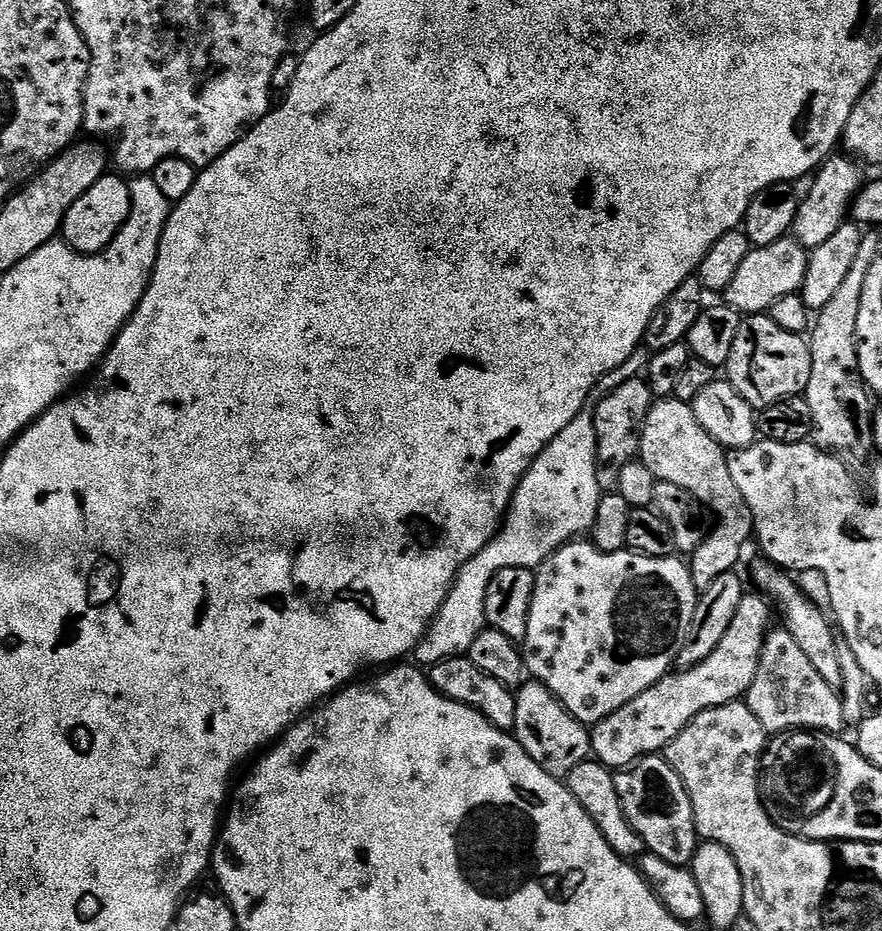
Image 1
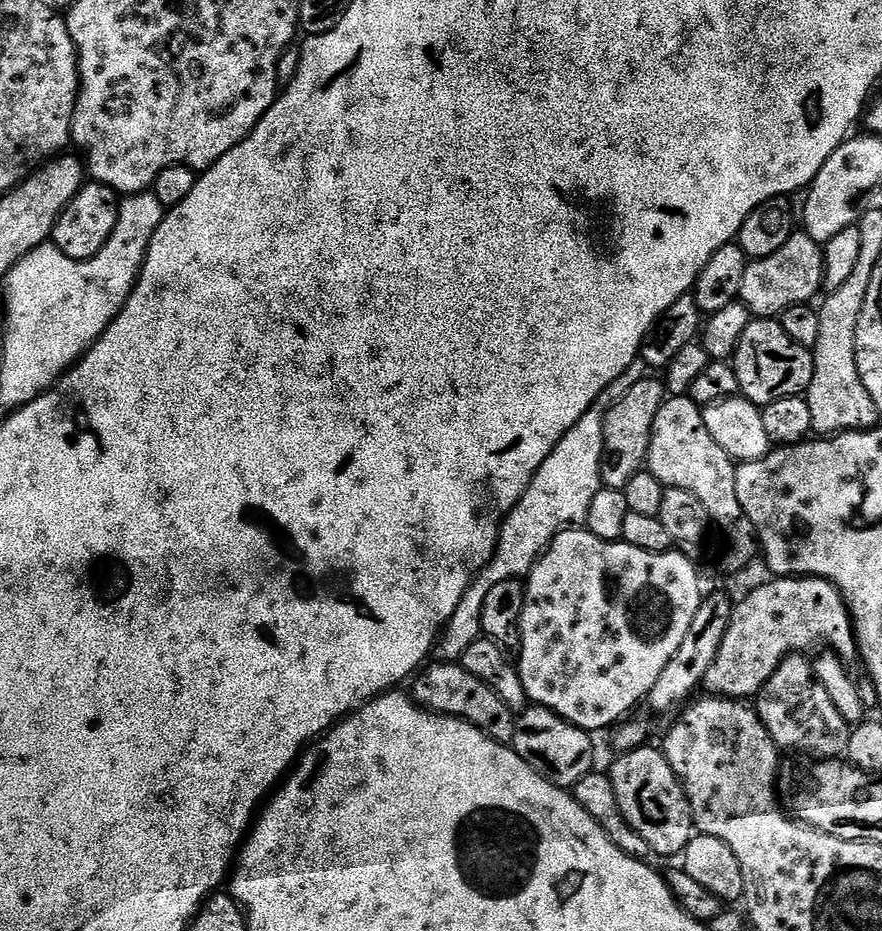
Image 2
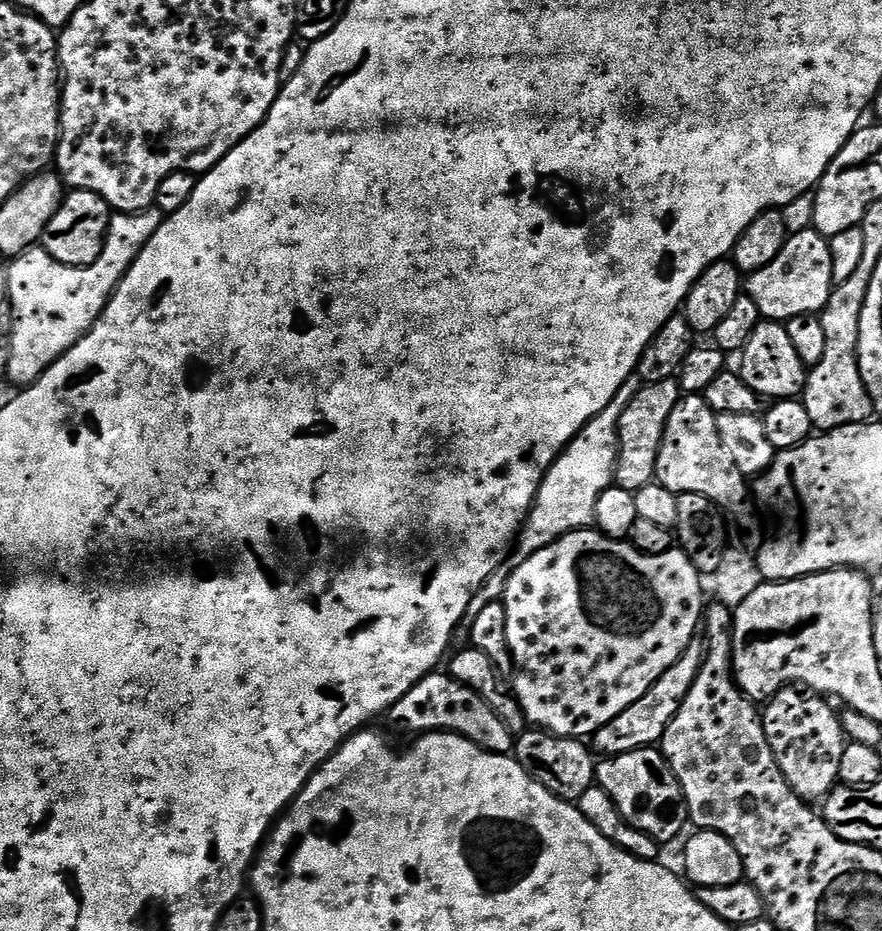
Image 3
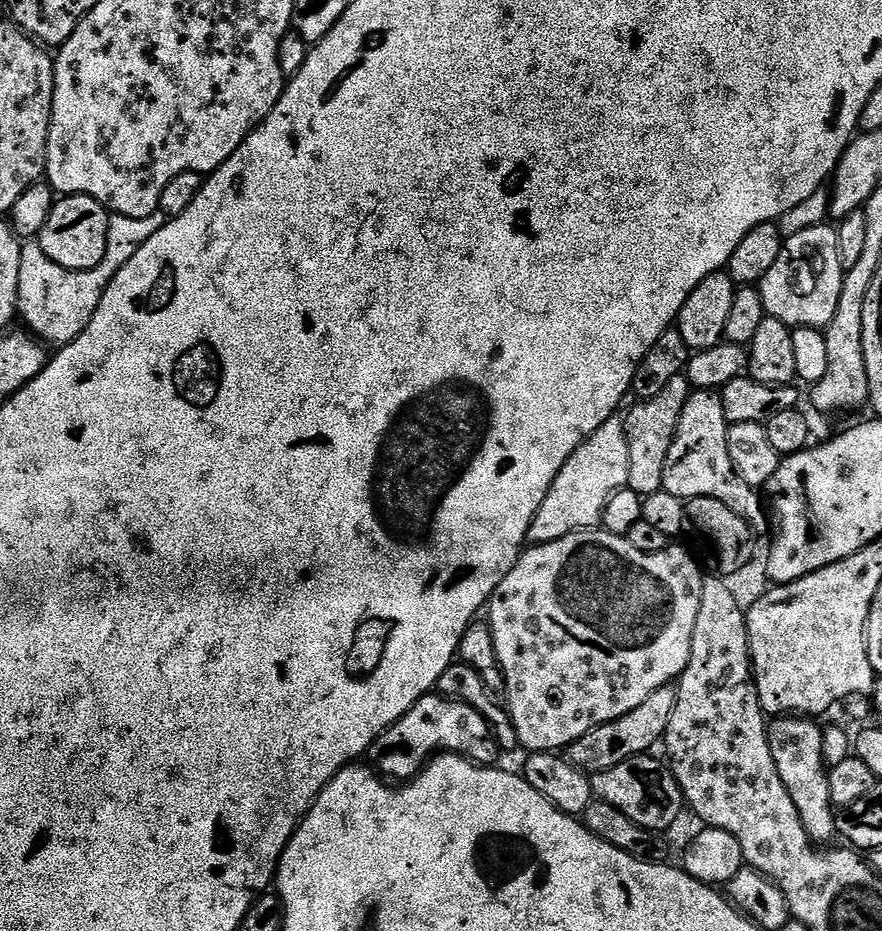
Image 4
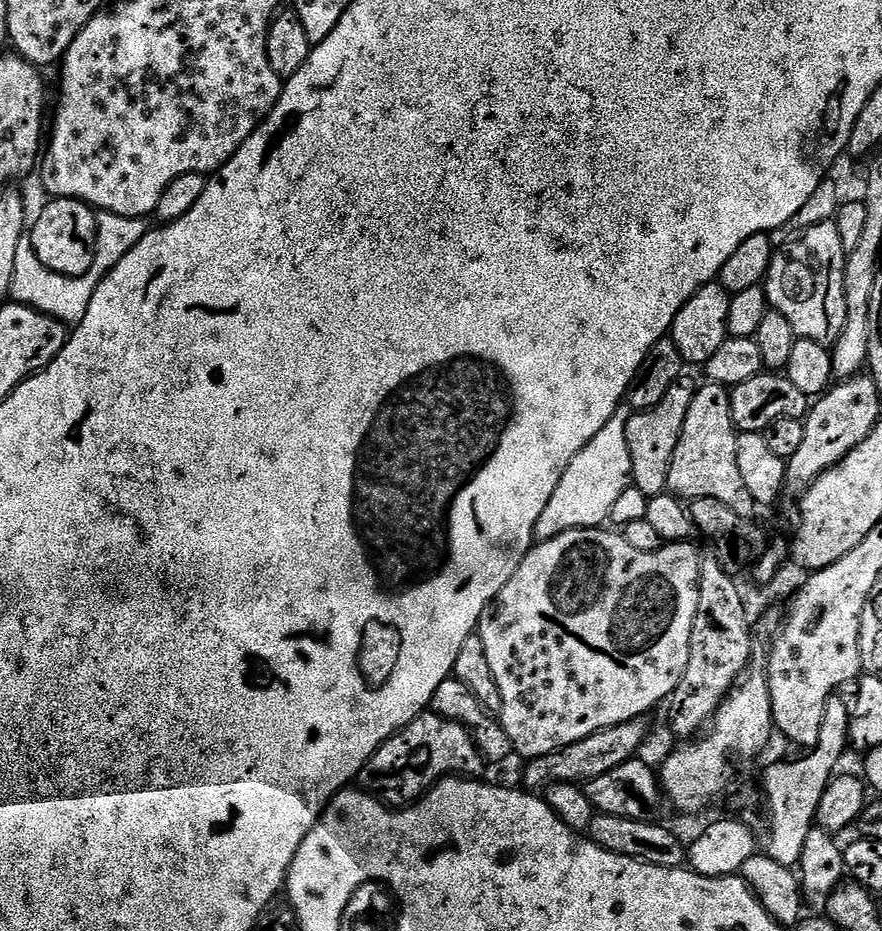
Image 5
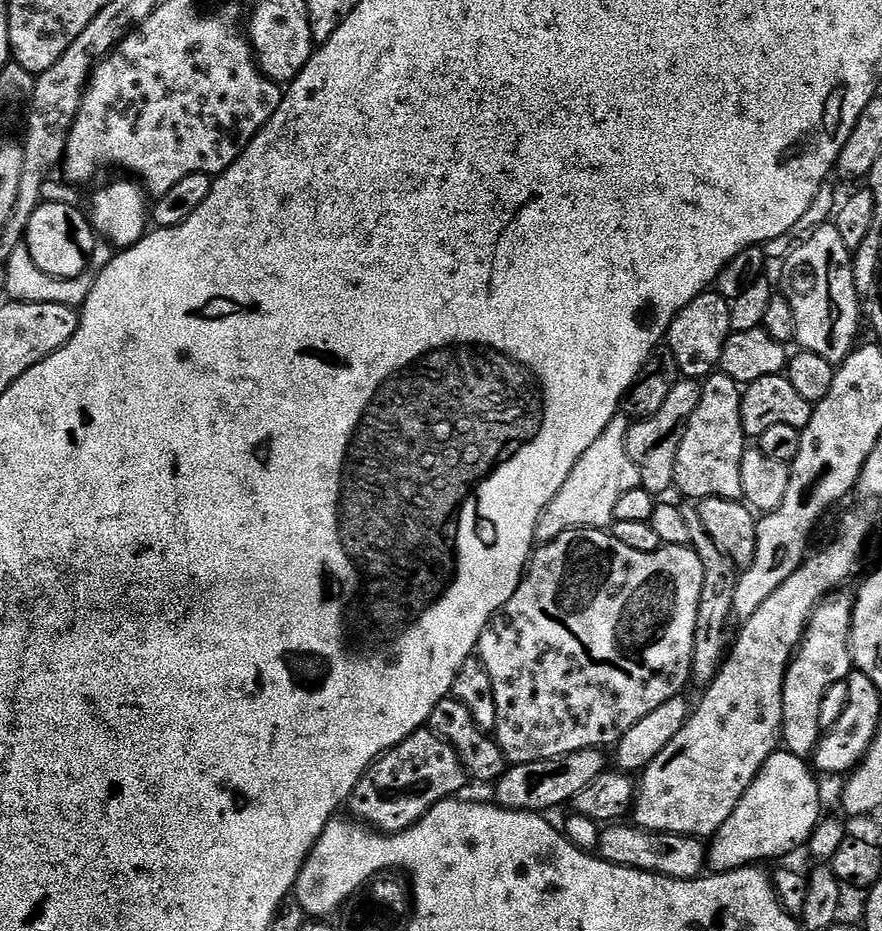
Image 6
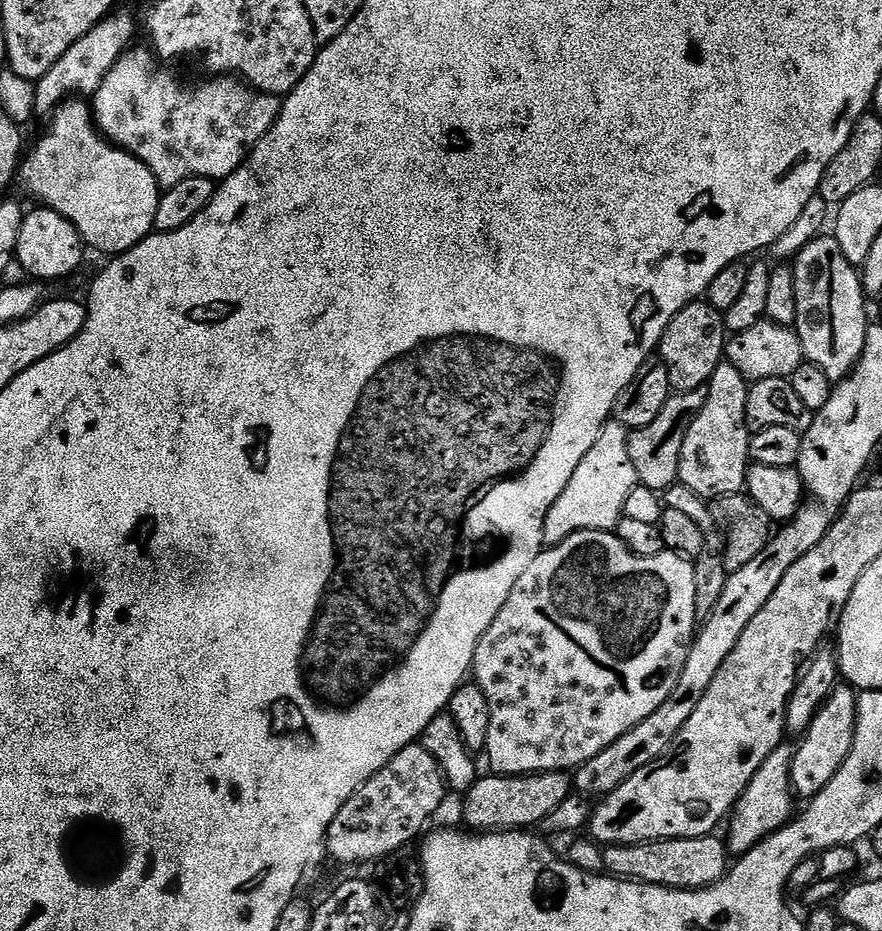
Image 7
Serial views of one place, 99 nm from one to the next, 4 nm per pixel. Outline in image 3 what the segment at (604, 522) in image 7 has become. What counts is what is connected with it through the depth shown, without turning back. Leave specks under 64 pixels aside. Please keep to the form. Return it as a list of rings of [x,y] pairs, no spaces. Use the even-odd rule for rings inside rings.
[[[636,374],[622,382],[622,390],[614,394],[610,406],[606,406],[602,414],[590,418],[590,422],[586,422],[584,429],[564,447],[559,458],[549,466],[532,509],[528,512],[528,518],[515,541],[514,556],[517,561],[530,558],[530,554],[554,543],[559,536],[587,529],[593,523],[599,496],[614,484],[616,455],[620,449],[616,423],[620,420],[622,410],[626,410],[626,406],[641,387],[642,381]]]

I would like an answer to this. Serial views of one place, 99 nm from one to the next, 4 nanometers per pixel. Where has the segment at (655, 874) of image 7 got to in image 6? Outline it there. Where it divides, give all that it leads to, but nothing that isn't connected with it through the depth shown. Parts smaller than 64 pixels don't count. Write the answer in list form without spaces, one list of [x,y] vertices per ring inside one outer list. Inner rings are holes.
[[[612,822],[601,827],[596,852],[611,864],[657,872],[675,880],[697,879],[706,868],[706,844],[703,839],[676,836],[672,832],[647,832],[632,822]]]

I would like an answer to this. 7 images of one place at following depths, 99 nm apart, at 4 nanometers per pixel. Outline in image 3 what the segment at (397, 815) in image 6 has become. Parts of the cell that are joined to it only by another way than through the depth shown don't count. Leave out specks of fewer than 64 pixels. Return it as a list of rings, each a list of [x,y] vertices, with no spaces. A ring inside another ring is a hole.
[[[437,670],[423,676],[393,708],[386,713],[389,720],[400,732],[412,732],[411,734],[423,734],[426,732],[457,732],[462,738],[477,744],[482,750],[490,750],[494,754],[509,755],[514,748],[514,734],[506,730],[506,722],[490,710],[490,702],[482,698],[470,686],[458,682],[447,671]]]

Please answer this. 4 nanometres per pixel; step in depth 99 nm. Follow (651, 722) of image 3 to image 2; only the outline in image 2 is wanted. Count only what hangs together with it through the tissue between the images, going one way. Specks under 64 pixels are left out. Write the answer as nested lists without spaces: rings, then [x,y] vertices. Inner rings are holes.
[[[712,592],[709,596],[707,593],[701,599],[698,614],[694,614],[694,622],[690,622],[690,630],[686,630],[682,646],[678,646],[678,654],[674,654],[674,658],[666,662],[666,670],[658,674],[658,682],[654,682],[654,686],[648,692],[646,704],[649,704],[654,711],[668,712],[680,703],[683,705],[693,695],[691,692],[703,685],[706,674],[710,666],[714,666],[714,658],[722,646],[722,638],[732,620],[733,607],[734,600],[724,592]]]

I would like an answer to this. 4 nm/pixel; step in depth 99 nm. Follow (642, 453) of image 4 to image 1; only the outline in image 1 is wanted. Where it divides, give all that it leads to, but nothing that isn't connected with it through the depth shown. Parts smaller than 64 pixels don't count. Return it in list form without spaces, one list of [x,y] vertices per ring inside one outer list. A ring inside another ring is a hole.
[[[637,378],[622,382],[602,399],[595,401],[592,413],[592,429],[596,432],[596,473],[601,490],[615,489],[622,466],[629,464],[640,451],[640,430],[654,397],[647,379]],[[596,407],[596,408],[595,408]]]

